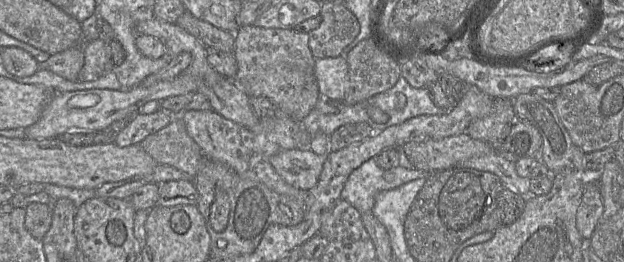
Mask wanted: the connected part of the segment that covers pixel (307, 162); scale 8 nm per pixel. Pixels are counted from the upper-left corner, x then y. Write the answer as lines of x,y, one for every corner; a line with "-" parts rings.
285,150
272,156
275,171
290,185
303,190
313,189
321,175
325,157
312,150

